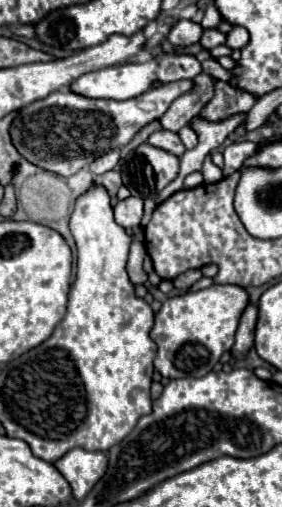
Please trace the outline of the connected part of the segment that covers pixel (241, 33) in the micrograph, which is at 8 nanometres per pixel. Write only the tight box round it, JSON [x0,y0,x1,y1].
[227,27,249,49]

